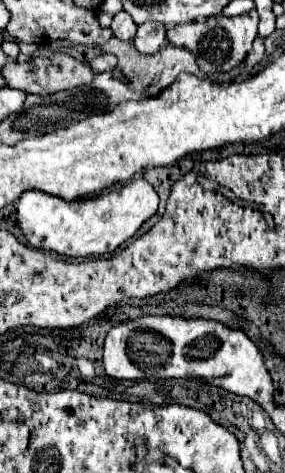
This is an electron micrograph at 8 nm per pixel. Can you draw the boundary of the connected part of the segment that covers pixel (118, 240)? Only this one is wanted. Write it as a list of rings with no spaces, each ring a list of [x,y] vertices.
[[[134,178],[122,188],[112,188],[80,200],[64,200],[46,192],[28,190],[20,196],[16,208],[18,226],[34,248],[52,252],[54,256],[80,258],[114,252],[120,244],[130,240],[138,228],[156,214],[158,194],[150,182],[144,178]]]

